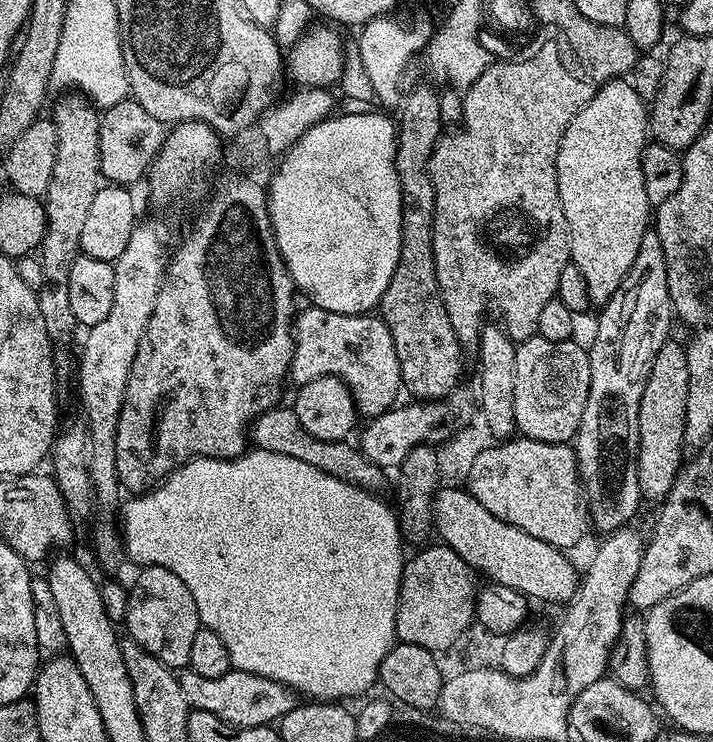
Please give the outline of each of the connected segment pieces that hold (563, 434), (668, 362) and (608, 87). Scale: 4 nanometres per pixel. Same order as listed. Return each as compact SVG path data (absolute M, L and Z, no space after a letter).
M538 335L519 341L514 374L514 418L516 431L521 437L555 444L575 441L576 431L582 422L582 414L586 410L586 398L590 394L588 348L576 343L575 339L566 342L550 342Z
M669 338L654 354L654 362L650 366L650 374L646 378L646 390L642 390L642 398L638 406L638 486L640 495L645 501L660 502L668 495L674 482L680 477L680 469L685 463L684 447L686 441L686 394L690 386L690 370L688 369L688 349L676 338Z
M624 78L610 80L593 91L584 109L566 126L556 159L558 194L568 227L568 254L571 263L582 270L589 301L596 306L606 305L614 298L630 266L634 266L642 234L650 228L650 205L642 182L642 158L650 143L650 112L646 100L644 104L635 86L628 82Z

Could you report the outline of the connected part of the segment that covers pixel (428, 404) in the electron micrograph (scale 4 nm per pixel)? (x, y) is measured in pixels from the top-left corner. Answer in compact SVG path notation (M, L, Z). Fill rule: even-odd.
M458 386L444 397L421 401L422 404L394 406L380 416L367 421L358 447L368 460L385 470L397 469L408 452L420 444L437 445L454 434L456 429L463 428L474 416L474 396Z

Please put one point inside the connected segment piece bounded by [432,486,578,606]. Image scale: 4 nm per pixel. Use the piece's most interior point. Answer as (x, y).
(510, 557)

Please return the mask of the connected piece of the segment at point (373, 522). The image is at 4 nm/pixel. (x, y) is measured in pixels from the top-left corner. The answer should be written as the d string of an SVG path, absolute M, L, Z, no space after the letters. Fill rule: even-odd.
M257 447L245 451L243 456L235 456L232 460L219 460L217 456L198 456L180 465L166 482L128 498L132 500L123 501L124 551L129 557L144 556L145 565L169 568L174 574L178 574L178 578L182 578L182 582L186 582L190 594L194 594L194 606L198 606L201 625L214 630L214 634L218 634L218 638L226 642L233 669L285 684L304 698L338 702L344 698L342 696L356 696L359 692L366 691L372 683L375 685L382 658L386 658L393 644L397 643L396 611L400 601L400 577L404 574L406 556L400 553L402 535L397 513L392 508L388 509L380 498L366 488L347 484L306 462L298 462L298 458L286 458L286 454L274 454Z

